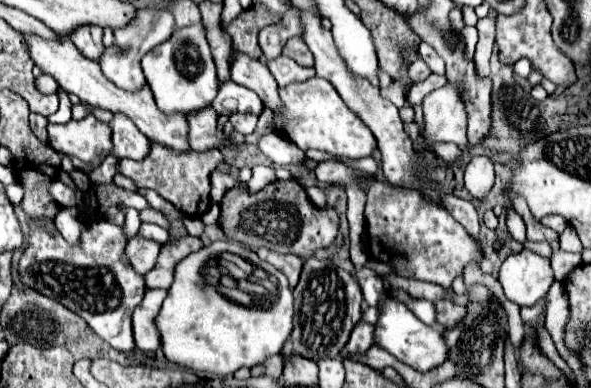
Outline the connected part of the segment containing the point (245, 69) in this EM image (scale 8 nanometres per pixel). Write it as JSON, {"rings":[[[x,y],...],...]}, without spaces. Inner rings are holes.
{"rings":[[[239,54],[235,58],[235,62],[231,64],[231,80],[247,86],[249,90],[257,92],[259,98],[263,100],[265,108],[273,110],[275,114],[281,112],[283,102],[279,100],[279,92],[277,92],[277,82],[271,76],[269,68],[261,62],[261,60],[253,60],[247,54]]]}

